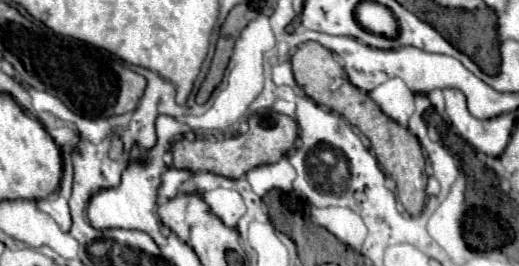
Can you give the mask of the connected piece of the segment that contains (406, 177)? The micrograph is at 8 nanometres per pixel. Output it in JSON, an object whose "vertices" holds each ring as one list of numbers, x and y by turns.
{"vertices":[[318,42,302,44,292,54,290,62,292,62,296,84,306,92,308,98,312,98,314,102,330,108,332,112,338,112,338,114,346,116,348,122,352,126,356,126,370,140,372,152,378,158,378,164,398,184,396,188,398,188,400,204,404,206,404,210,410,216,418,216,422,212,422,208,424,208,424,202,426,202,424,188,426,188,428,176,424,172,426,160,424,160,424,154,422,154,422,148,420,148,420,142,416,140,416,136,412,136,406,128,402,128,400,124,390,120,376,106,376,102,372,102,372,98,366,92,362,92,356,86,352,86,348,82,348,76,342,70,342,66,332,56,332,52,326,50,324,46,320,46]]}

